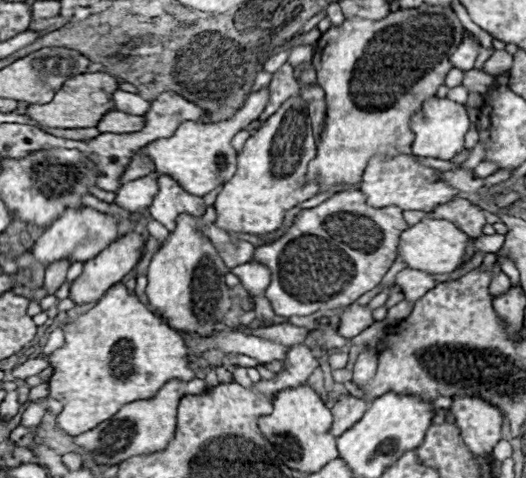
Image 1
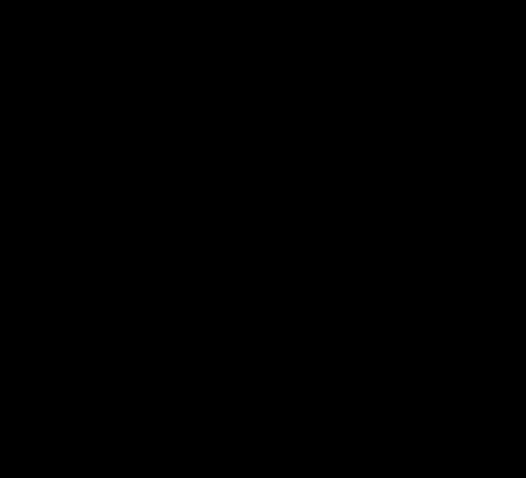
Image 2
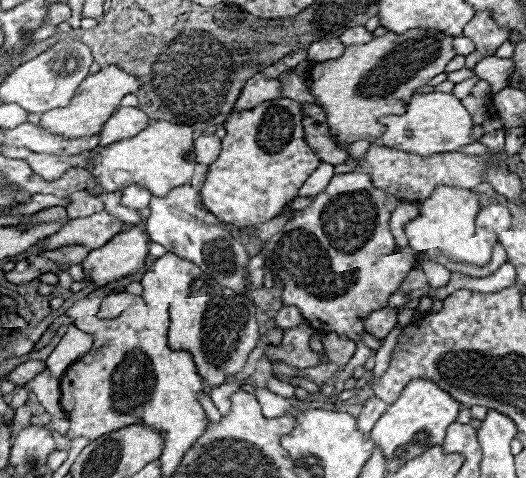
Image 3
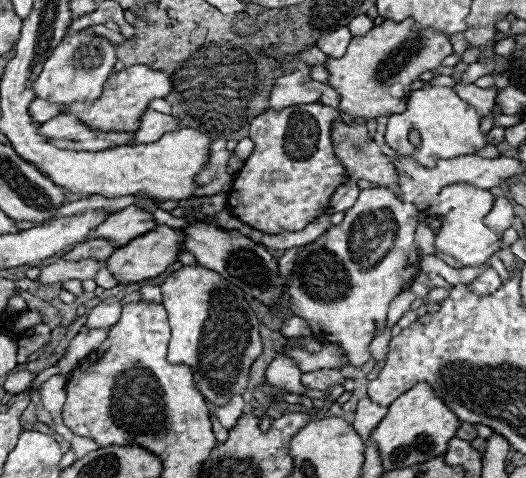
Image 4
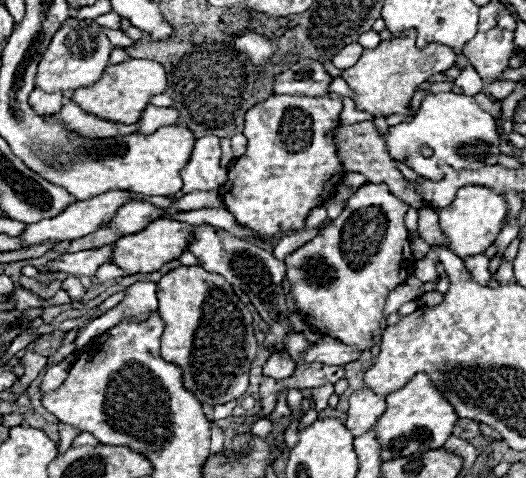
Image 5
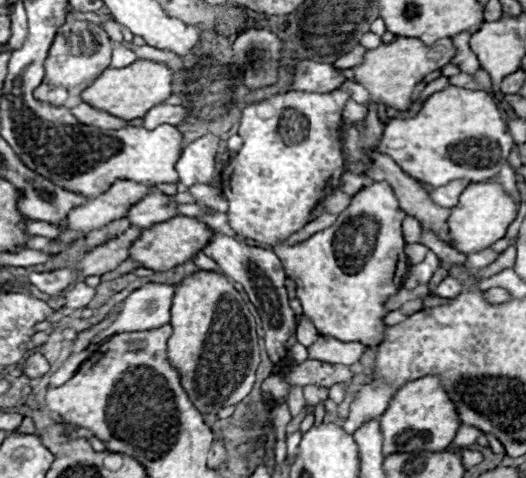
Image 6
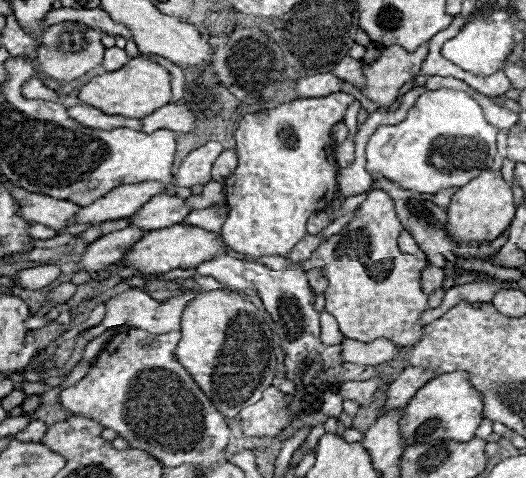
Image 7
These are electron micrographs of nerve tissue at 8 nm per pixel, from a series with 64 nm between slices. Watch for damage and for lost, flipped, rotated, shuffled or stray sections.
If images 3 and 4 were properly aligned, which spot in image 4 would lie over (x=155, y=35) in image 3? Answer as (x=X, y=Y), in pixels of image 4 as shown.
(x=174, y=39)

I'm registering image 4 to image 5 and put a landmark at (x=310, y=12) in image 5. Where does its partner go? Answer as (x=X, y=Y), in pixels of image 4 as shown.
(x=303, y=5)

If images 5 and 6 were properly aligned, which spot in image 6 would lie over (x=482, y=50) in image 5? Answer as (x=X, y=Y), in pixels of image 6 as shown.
(x=490, y=42)

